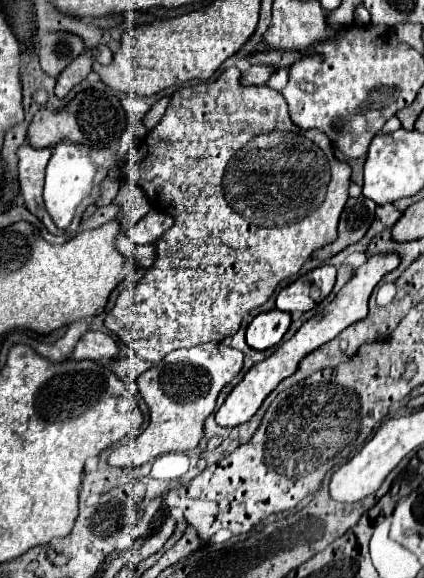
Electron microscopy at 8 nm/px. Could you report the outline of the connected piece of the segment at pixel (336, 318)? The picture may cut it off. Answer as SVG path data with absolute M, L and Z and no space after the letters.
M395 253L371 257L371 259L351 277L351 281L337 293L337 297L325 307L325 311L317 313L317 315L311 317L307 323L303 323L301 329L299 329L289 341L281 343L273 355L269 355L265 361L253 365L253 367L245 373L245 377L241 379L241 383L229 393L229 397L225 399L225 403L223 403L223 405L219 407L219 411L215 413L217 425L221 425L221 427L237 427L237 425L249 421L249 419L257 413L257 409L259 409L259 405L263 403L263 399L265 399L285 377L289 377L291 373L295 373L299 361L301 361L307 353L311 353L313 349L321 347L323 343L335 339L345 327L361 321L361 319L367 315L367 301L369 301L369 295L371 295L373 287L375 287L387 273L391 273L397 265L399 265L399 257L397 257Z

